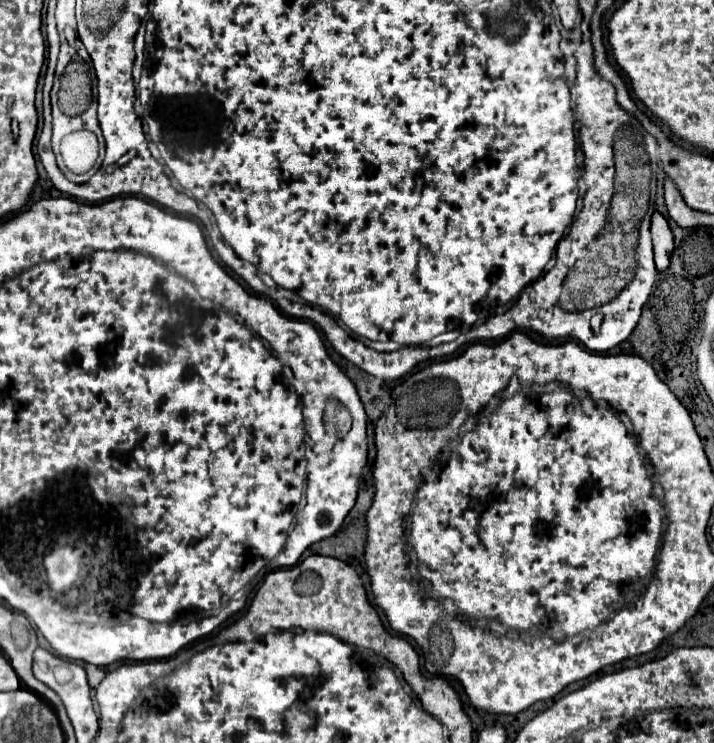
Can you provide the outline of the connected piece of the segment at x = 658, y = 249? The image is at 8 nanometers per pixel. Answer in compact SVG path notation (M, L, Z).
M655 210L651 216L651 236L653 236L653 248L655 248L655 264L659 272L665 272L669 266L669 258L673 252L673 234L665 220L665 216Z

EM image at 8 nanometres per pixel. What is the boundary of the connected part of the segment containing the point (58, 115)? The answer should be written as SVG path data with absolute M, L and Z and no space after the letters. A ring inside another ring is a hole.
M53 104L53 132L61 132L59 136L63 138L73 130L83 128L85 124L81 120L81 114L83 112L79 112L79 116L63 116L63 112L59 112L59 104Z

